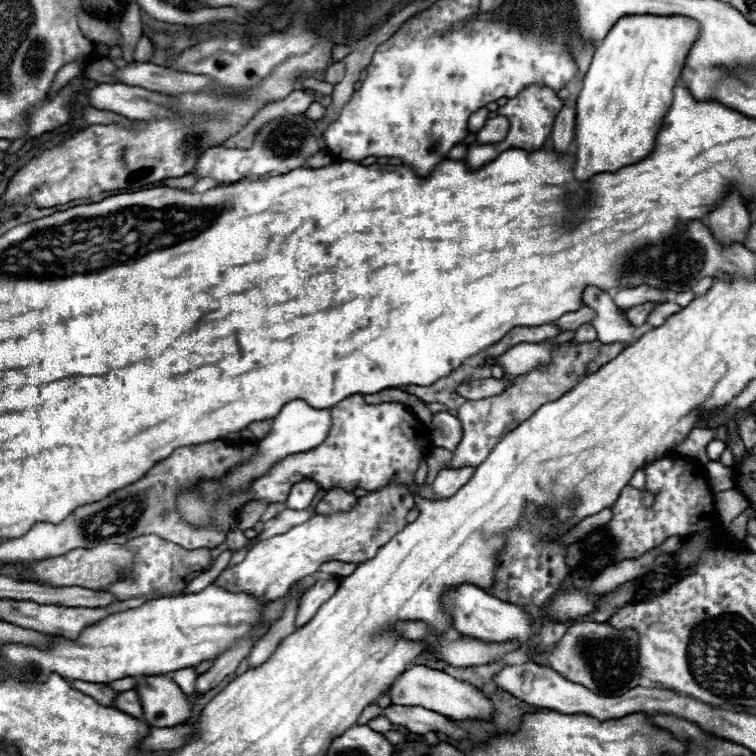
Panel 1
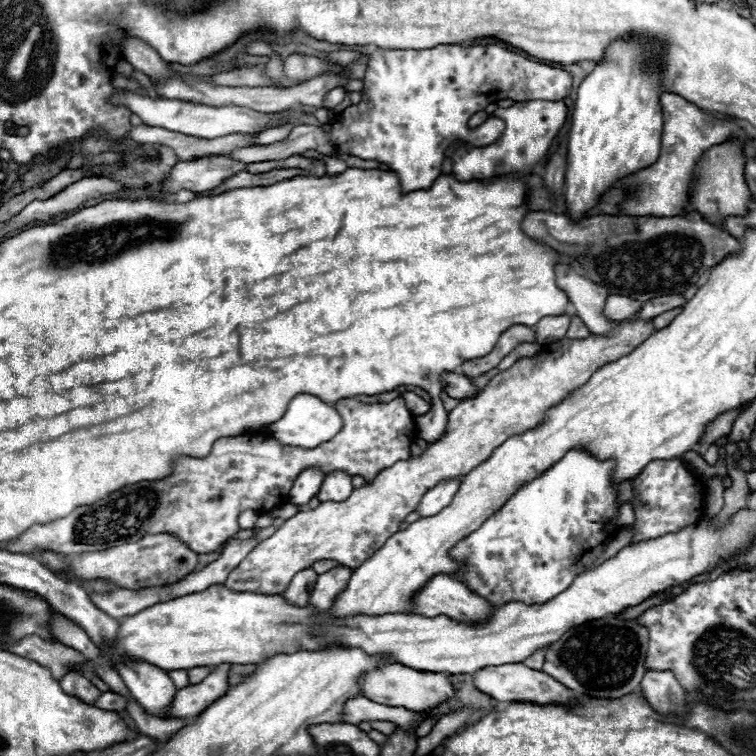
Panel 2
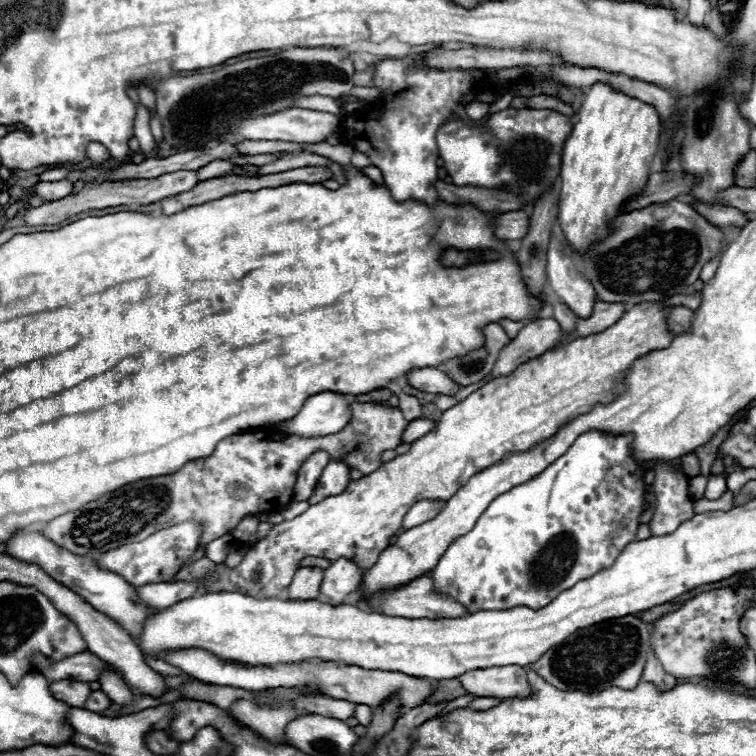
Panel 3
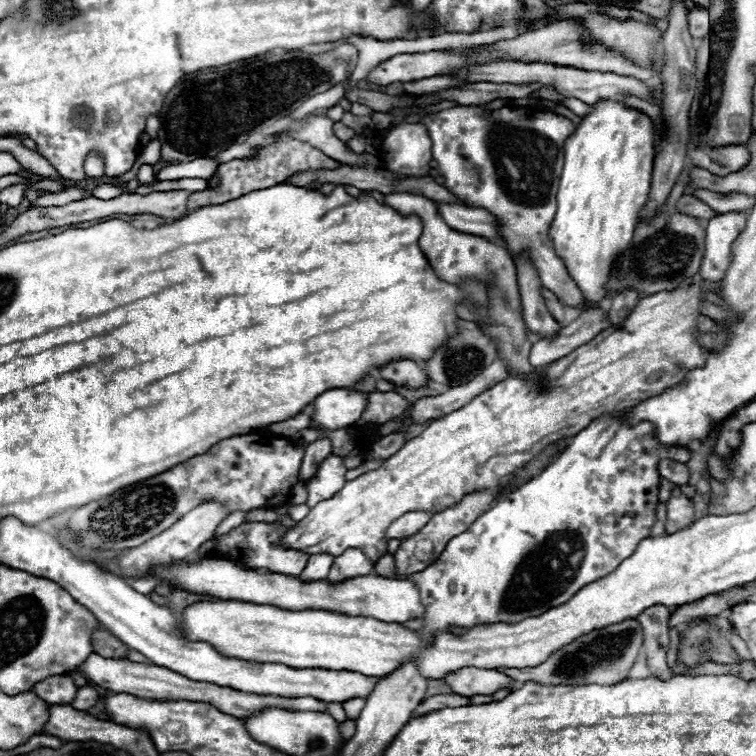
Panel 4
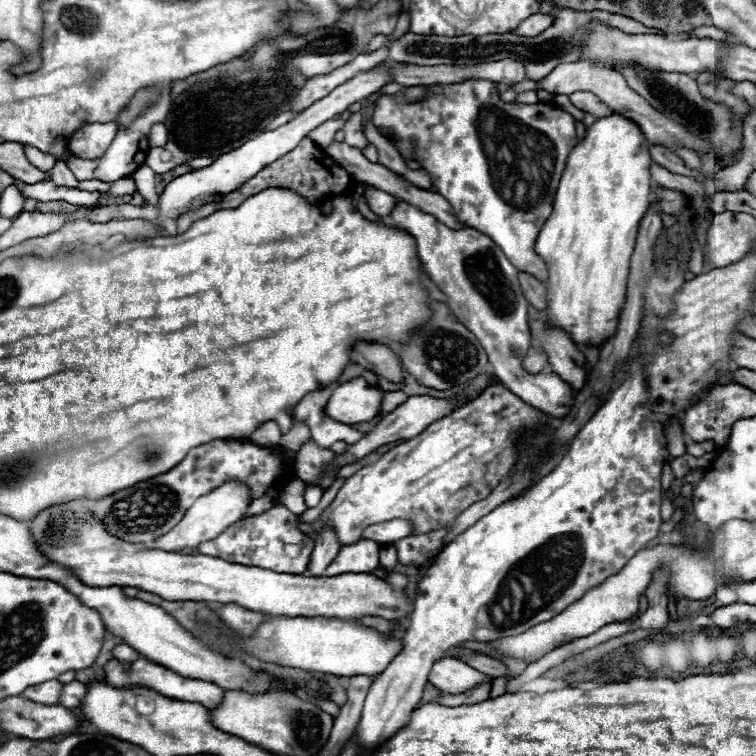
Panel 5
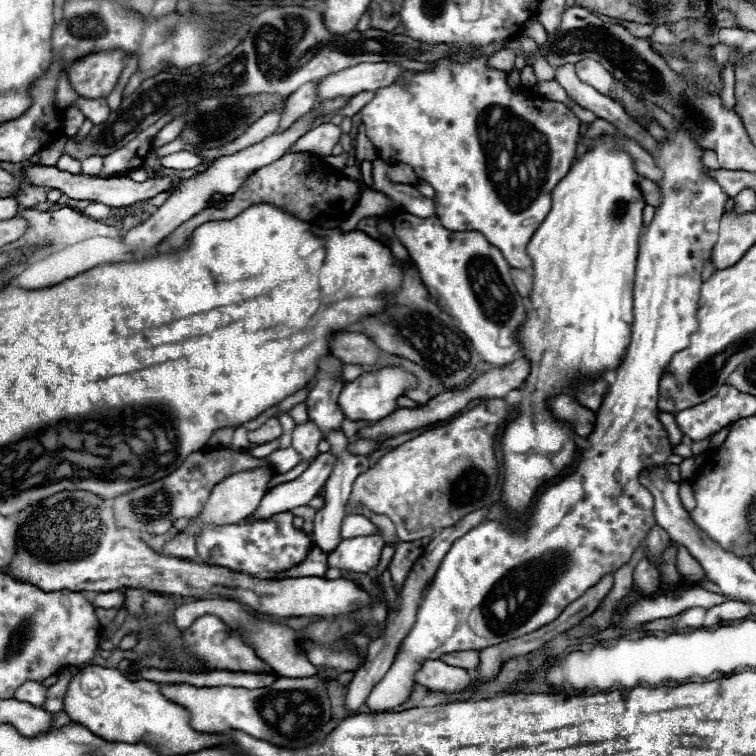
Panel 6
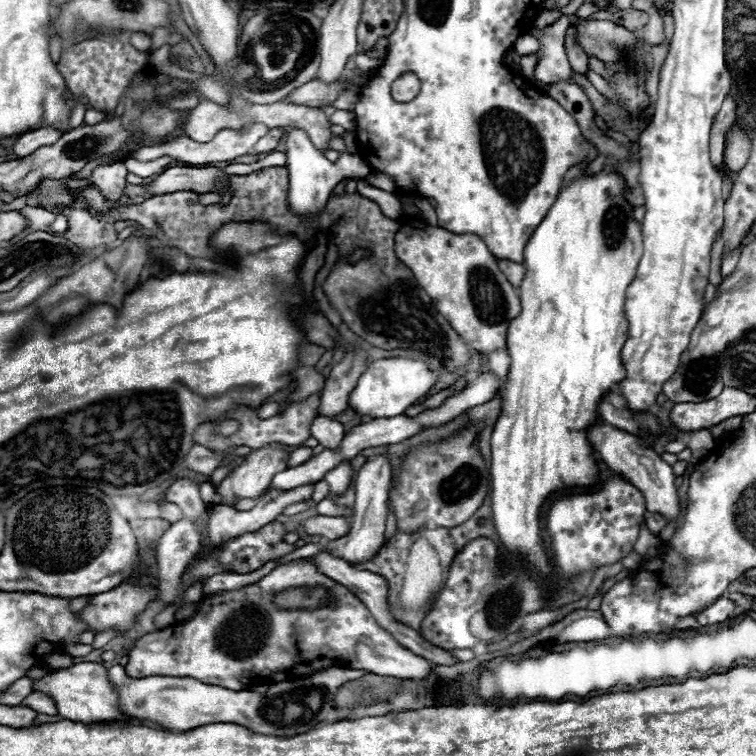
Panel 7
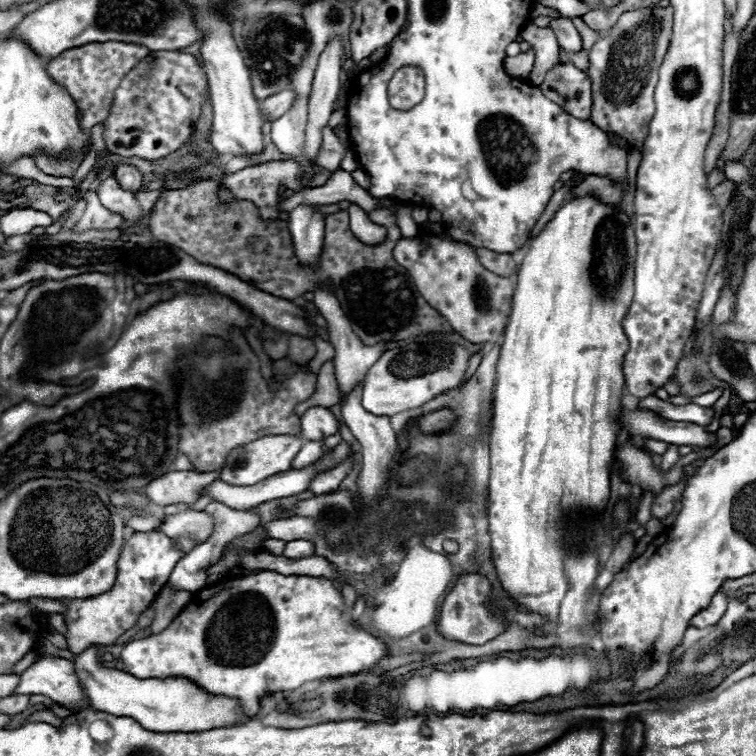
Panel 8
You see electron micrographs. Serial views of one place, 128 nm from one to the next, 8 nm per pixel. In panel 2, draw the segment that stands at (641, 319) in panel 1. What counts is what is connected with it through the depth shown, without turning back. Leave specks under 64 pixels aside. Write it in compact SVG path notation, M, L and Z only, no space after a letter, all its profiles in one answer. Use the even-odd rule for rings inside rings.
M674 294L674 296L660 296L660 298L652 298L648 302L644 302L644 306L640 308L638 312L638 318L644 318L644 320L650 320L662 312L668 312L672 308L678 308L678 306L684 306L688 300L682 296L682 294Z

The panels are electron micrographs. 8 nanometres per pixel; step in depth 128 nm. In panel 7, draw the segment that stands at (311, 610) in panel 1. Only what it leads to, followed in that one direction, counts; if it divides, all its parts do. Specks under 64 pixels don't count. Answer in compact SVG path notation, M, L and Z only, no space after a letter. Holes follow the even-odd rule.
M374 454L368 456L366 464L358 470L356 478L354 478L354 490L356 490L356 504L354 504L354 516L352 516L352 524L350 524L350 532L344 538L338 540L330 540L326 546L320 544L306 544L290 554L286 554L284 558L276 560L274 564L288 564L306 556L312 556L320 550L330 552L350 564L362 562L362 560L370 560L378 548L384 544L384 524L386 524L386 514L388 514L388 494L390 494L390 480L392 480L392 468L390 468L390 458L384 454Z

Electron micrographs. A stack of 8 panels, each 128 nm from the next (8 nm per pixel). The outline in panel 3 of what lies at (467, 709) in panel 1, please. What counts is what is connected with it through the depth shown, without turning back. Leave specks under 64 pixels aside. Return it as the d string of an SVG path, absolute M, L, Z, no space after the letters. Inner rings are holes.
M184 648L178 652L164 652L160 656L164 662L180 668L184 674L216 684L216 686L232 686L244 690L266 690L266 688L314 688L316 692L334 698L334 700L354 700L356 704L368 704L374 708L382 704L388 696L398 694L404 708L414 708L426 700L432 692L432 684L422 678L406 676L400 672L384 672L384 670L364 670L358 666L344 666L334 662L300 662L300 664L274 664L274 666L248 666L240 662L218 660L214 654L202 648Z

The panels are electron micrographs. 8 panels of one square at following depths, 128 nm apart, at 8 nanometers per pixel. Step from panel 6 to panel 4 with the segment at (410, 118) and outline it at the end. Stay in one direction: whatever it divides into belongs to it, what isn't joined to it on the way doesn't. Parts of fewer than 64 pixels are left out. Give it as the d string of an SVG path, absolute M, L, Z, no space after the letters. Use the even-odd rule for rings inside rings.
M452 106L446 110L440 110L436 114L428 114L420 120L428 136L432 140L432 160L436 160L436 170L444 180L444 186L450 188L470 208L484 208L488 210L502 228L502 240L506 242L508 250L514 256L528 254L534 268L538 268L538 278L542 280L542 286L552 290L566 306L578 308L582 304L582 292L578 286L570 280L564 262L556 256L554 248L548 240L548 228L556 214L556 192L558 192L558 180L562 172L564 162L564 142L568 136L574 134L576 126L558 114L552 112L536 112L530 108L498 108L498 110L486 110L482 106Z

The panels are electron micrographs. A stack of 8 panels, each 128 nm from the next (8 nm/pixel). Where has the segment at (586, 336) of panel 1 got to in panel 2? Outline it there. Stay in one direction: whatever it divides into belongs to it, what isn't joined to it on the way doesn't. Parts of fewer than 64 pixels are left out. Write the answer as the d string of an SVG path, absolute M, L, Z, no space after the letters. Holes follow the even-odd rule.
M570 316L570 328L566 332L566 338L586 338L590 336L590 330L584 326L584 322L578 316Z

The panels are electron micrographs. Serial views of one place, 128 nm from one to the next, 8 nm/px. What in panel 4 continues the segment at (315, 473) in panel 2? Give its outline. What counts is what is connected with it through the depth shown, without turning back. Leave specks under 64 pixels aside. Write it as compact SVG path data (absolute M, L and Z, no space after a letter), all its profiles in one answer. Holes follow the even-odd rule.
M320 438L312 444L308 444L306 448L306 454L304 454L304 460L302 460L302 468L300 468L300 480L306 482L314 476L318 464L332 454L332 442L330 438Z

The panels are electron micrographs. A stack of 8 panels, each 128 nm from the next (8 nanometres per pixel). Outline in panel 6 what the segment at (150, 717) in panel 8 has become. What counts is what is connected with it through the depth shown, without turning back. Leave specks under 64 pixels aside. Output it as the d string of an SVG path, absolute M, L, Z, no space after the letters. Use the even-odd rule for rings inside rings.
M320 666L318 674L308 676L308 678L276 678L274 684L266 688L256 688L256 690L246 690L246 688L232 688L232 686L212 686L212 688L198 688L192 684L158 684L160 694L168 698L170 702L186 708L190 712L190 726L196 732L224 732L224 730L242 730L258 740L272 742L276 746L284 748L302 748L312 742L316 742L324 732L324 726L332 720L332 706L328 698L328 680L336 680L340 676L338 670Z

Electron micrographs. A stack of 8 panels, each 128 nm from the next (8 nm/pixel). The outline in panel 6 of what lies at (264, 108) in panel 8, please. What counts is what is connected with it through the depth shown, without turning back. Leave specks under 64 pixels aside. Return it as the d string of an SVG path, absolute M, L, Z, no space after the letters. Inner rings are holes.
M362 62L342 72L334 72L322 78L316 86L316 102L332 100L334 96L354 96L358 92L372 92L392 84L402 68L386 62Z

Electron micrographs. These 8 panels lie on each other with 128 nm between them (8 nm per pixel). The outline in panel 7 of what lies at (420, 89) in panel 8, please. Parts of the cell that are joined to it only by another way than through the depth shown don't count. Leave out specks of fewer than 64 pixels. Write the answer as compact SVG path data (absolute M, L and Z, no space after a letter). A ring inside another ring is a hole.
M406 72L402 74L398 80L394 80L394 84L390 86L390 92L392 92L392 98L396 102L410 102L418 96L420 92L420 84L418 84L418 78L412 74L412 72Z

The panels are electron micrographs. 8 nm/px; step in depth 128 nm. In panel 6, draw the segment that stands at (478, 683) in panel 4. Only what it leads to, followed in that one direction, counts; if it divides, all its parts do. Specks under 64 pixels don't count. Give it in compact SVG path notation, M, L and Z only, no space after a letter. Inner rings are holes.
M426 660L422 668L414 674L414 680L428 690L440 692L458 692L470 684L470 676L464 668L448 666L442 660Z

